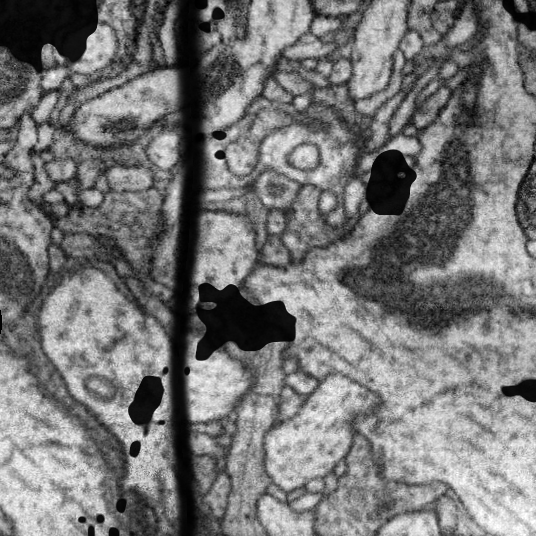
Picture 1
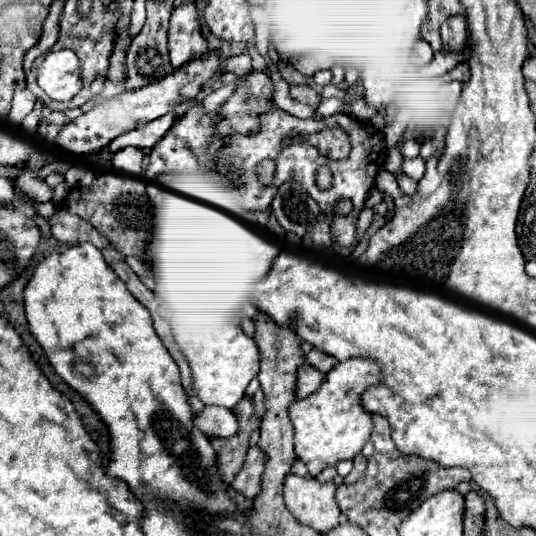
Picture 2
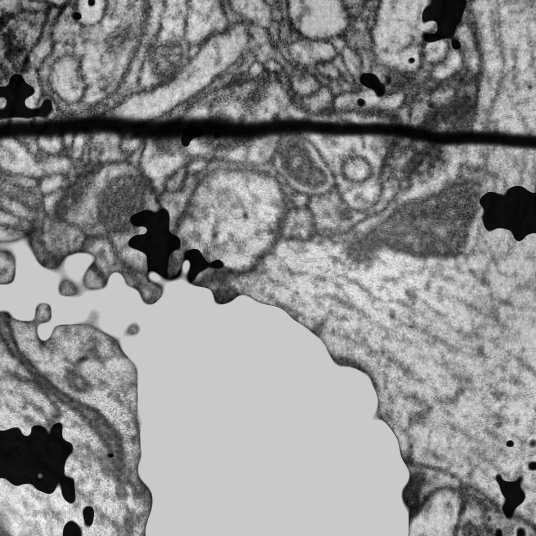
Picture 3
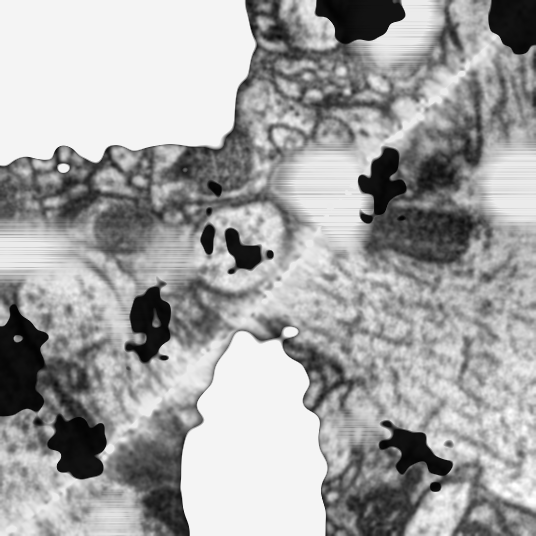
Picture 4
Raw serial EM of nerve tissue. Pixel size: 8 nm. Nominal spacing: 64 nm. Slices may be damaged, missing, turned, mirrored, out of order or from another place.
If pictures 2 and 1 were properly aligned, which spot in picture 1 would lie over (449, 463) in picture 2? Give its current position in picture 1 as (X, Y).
(429, 476)

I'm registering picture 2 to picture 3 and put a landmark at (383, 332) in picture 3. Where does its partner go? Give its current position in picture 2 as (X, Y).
(391, 330)

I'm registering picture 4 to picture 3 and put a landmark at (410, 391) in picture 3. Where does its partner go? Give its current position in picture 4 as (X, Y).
(415, 391)

